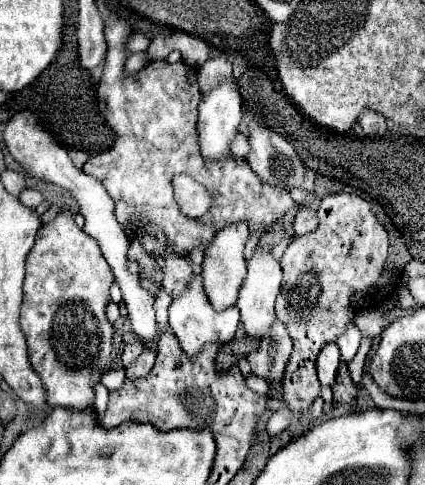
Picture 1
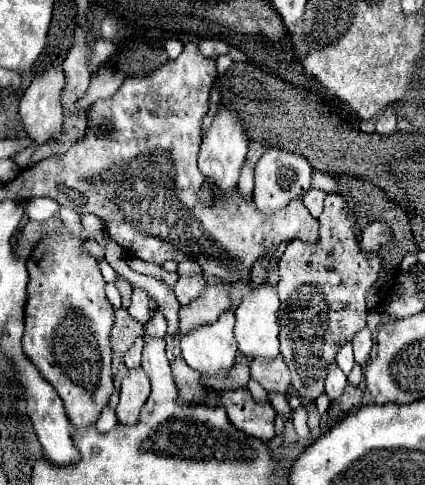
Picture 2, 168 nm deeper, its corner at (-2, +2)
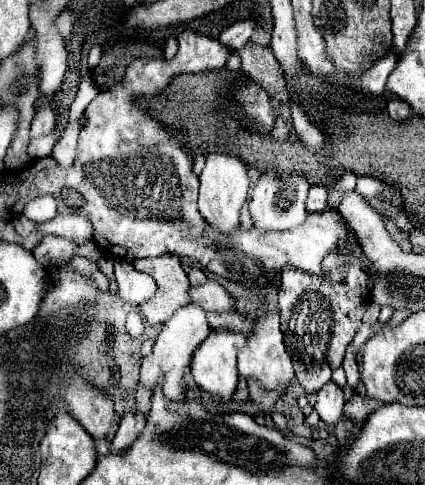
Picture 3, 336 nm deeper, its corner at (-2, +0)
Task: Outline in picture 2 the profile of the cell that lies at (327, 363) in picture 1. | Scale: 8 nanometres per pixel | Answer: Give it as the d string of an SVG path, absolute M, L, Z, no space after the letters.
M331 363L331 369L325 379L325 395L329 397L329 401L339 399L345 391L345 385L347 385L347 375L343 375L341 369L335 363Z

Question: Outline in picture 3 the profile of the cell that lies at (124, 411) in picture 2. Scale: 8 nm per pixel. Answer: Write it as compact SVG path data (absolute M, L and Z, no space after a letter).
M139 409L127 411L121 417L117 433L115 433L113 441L111 441L111 451L119 453L119 451L127 449L139 437L139 433L143 431L143 425L145 425L145 417L143 417L143 413Z

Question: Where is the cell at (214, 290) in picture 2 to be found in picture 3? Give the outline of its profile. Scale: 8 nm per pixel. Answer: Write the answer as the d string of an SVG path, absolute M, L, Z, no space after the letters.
M191 303L187 307L181 307L179 311L175 311L175 315L163 323L163 329L159 331L159 337L155 341L153 353L149 357L143 357L141 361L141 383L149 389L155 387L155 383L163 377L163 393L169 399L183 399L185 397L185 379L183 375L189 369L189 361L193 351L207 339L207 335L211 333L209 323L207 323L207 313L203 311L203 307Z

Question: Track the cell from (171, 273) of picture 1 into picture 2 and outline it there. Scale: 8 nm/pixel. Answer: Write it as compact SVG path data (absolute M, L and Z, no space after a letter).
M183 275L183 277L179 277L179 281L175 285L175 297L181 305L187 305L187 303L195 301L205 291L205 287L207 287L207 283L205 283L203 275L201 277L189 277L189 275L185 277Z

